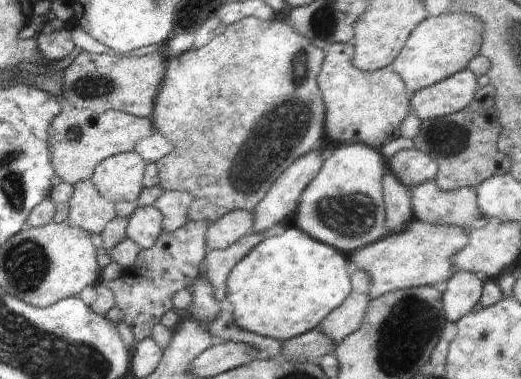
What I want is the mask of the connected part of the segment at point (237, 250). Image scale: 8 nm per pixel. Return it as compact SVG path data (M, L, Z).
M255 232L243 236L229 248L213 250L206 253L200 264L200 273L211 280L220 303L226 301L227 278L236 263L239 263L258 243L261 243L271 233Z

